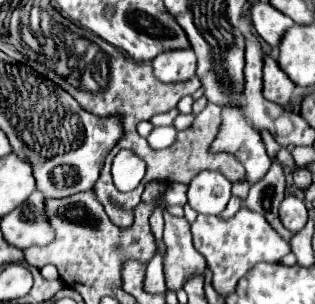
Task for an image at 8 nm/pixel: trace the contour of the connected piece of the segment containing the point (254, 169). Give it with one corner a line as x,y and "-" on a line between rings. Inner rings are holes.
222,108
222,128
220,136
212,144
212,152
232,152
234,156
240,156
250,184
262,180
272,164
260,132
252,128
238,108

